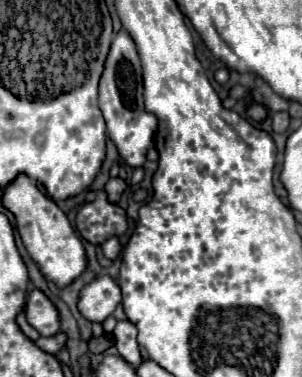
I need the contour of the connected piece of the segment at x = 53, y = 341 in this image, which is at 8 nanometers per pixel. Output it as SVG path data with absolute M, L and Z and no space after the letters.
M56 333L56 335L52 335L52 337L40 337L40 339L36 341L36 345L38 345L42 351L46 351L46 353L56 355L56 353L66 345L66 333Z

